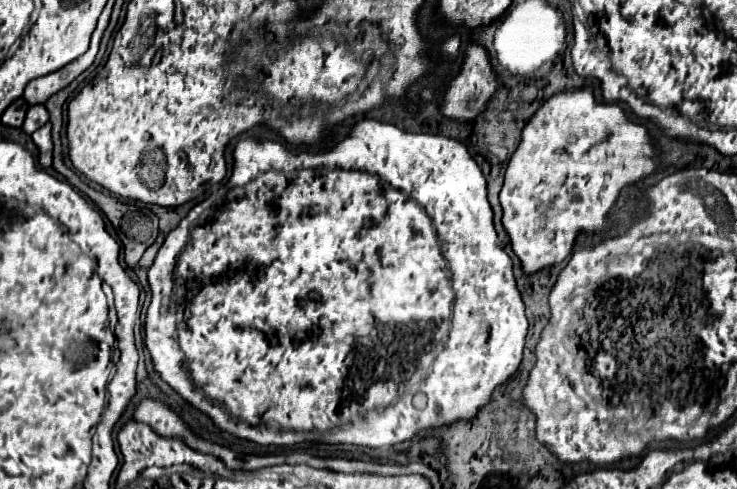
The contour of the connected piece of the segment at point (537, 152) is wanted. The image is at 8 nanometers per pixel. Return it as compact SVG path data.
M592 88L562 90L552 96L522 130L520 146L508 164L504 186L499 194L504 210L502 224L512 240L516 256L522 260L524 270L536 272L550 264L562 262L570 254L578 230L606 230L606 214L620 190L626 184L654 172L654 156L656 150L646 128L630 122L618 104L596 102Z

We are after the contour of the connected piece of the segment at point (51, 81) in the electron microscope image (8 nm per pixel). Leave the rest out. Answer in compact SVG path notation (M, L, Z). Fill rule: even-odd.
M96 30L88 52L84 56L80 56L78 60L74 60L74 64L68 64L66 68L60 68L56 72L40 76L38 80L30 80L24 90L24 100L28 100L28 104L44 104L52 94L62 90L64 86L68 86L78 74L82 74L94 62L100 38L102 38L102 32Z

